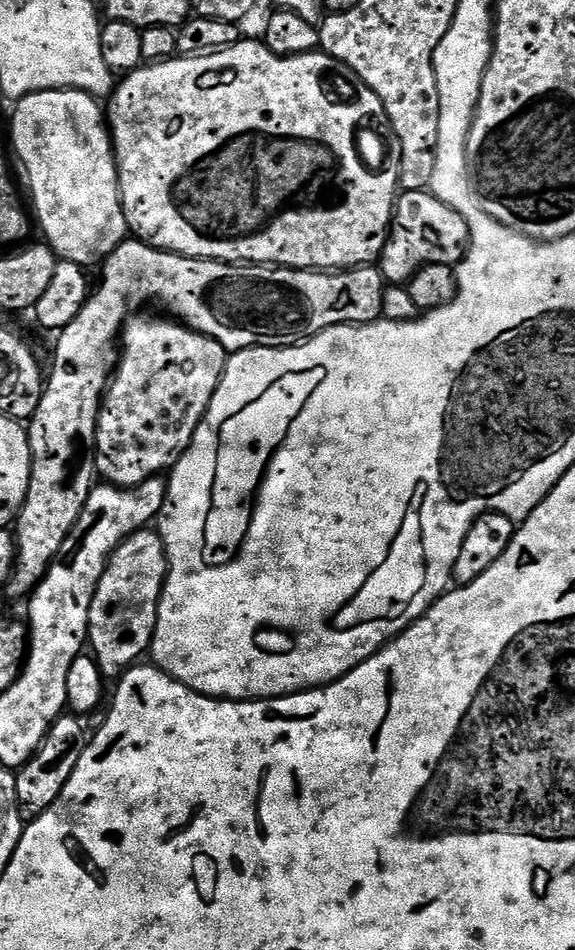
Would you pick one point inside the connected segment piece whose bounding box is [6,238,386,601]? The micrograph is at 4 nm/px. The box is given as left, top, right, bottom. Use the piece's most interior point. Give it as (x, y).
(241, 306)

